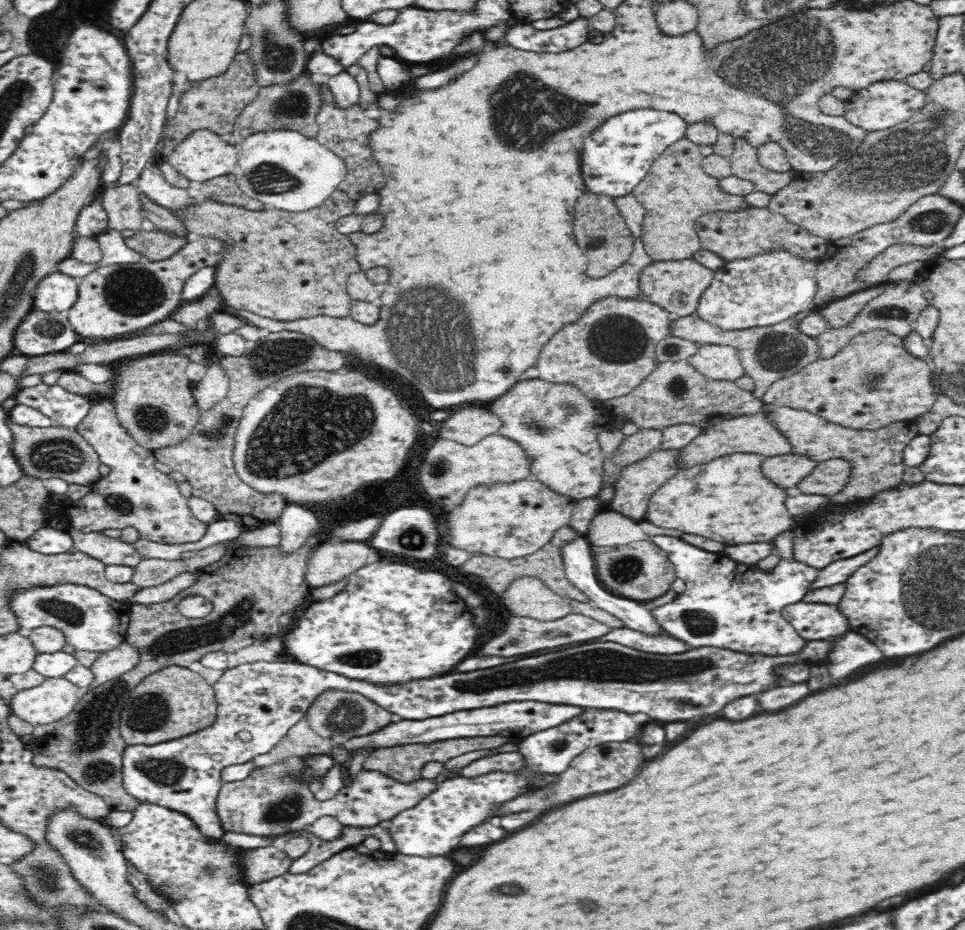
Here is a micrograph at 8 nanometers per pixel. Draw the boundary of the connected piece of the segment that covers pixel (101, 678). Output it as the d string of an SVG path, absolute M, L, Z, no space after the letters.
M124 641L117 649L102 653L91 666L94 681L86 691L92 691L106 682L120 678L138 664L138 651Z

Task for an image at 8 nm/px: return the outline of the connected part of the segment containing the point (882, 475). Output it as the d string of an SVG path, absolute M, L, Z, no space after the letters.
M764 404L764 407L765 410L769 410L771 421L775 422L775 426L790 441L792 453L807 454L818 463L833 458L842 458L849 462L852 467L852 478L838 496L831 496L834 502L856 500L856 498L869 499L875 494L889 491L902 483L905 472L904 463L902 463L904 449L915 436L919 435L916 419L910 422L890 423L878 430L856 430L828 422L820 415L805 410L768 404Z

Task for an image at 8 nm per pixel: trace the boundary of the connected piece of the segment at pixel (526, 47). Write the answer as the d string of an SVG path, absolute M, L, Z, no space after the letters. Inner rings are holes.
M580 16L572 22L552 30L536 30L530 23L518 22L504 32L511 47L528 52L564 52L588 42L589 17Z

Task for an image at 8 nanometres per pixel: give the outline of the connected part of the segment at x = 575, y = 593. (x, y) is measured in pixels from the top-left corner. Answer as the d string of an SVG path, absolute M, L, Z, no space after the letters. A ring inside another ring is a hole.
M565 526L556 530L556 532L552 534L550 542L544 544L540 550L536 550L536 552L533 552L531 555L507 559L484 554L474 554L460 566L460 570L466 572L466 574L480 576L480 578L482 578L494 592L500 592L500 594L505 590L508 590L508 587L512 585L517 578L534 577L540 579L542 583L550 587L550 590L553 590L556 594L559 594L567 600L572 599L578 602L588 603L590 602L588 596L586 596L586 594L579 588L576 588L566 576L563 560L560 556L560 548L562 548L562 544L566 544L566 542L570 542L570 540L574 540L574 538L578 538L578 536L581 535L583 534L574 530L572 527Z

